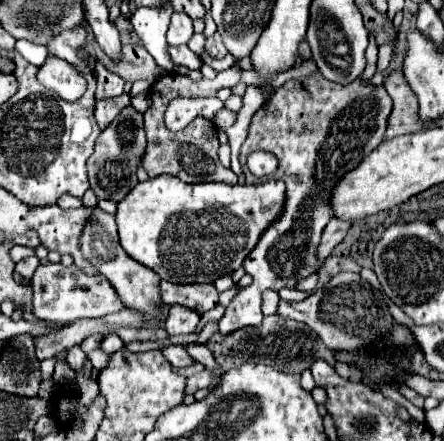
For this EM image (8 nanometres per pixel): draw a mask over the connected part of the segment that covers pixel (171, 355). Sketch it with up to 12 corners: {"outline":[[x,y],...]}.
{"outline":[[164,346],[160,352],[176,368],[190,366],[182,346]]}

